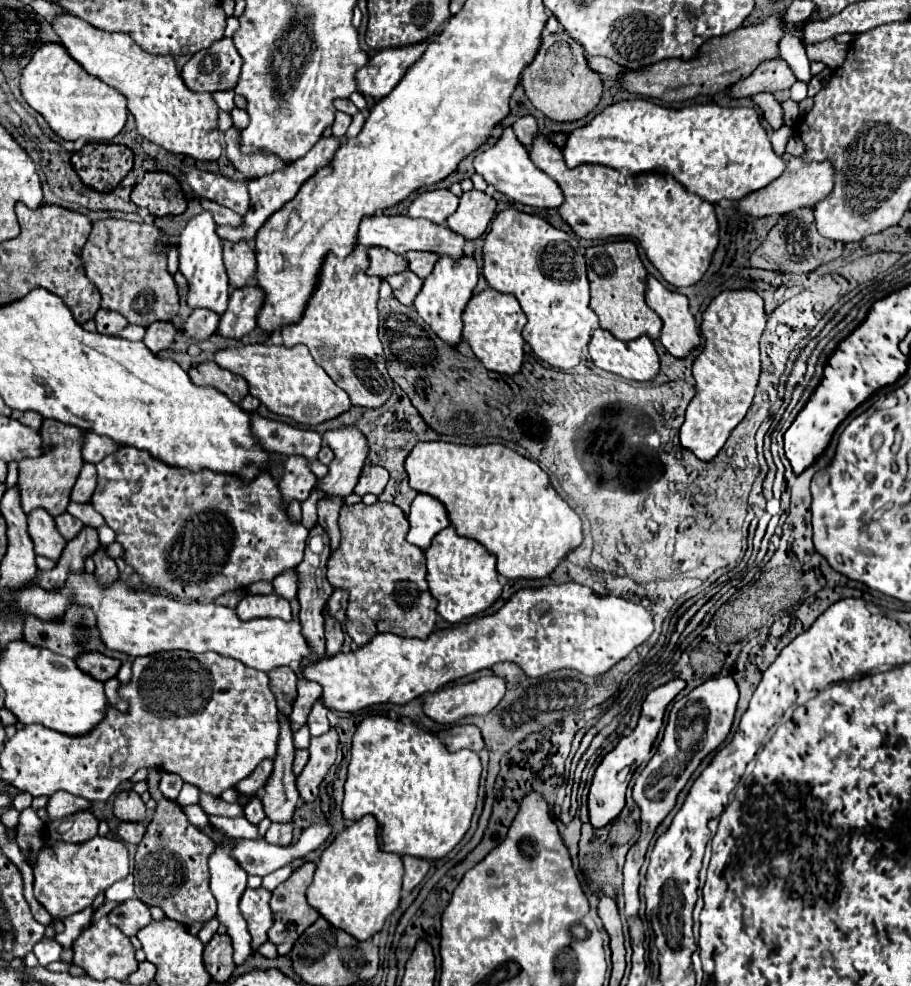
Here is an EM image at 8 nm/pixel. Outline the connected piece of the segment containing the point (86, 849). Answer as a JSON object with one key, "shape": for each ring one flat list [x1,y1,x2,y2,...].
{"shape":[[98,836,82,844,56,842,56,846,48,846,46,842,34,860,34,896,52,916,66,918,92,906,98,894,126,878,128,872,128,850,122,840]]}

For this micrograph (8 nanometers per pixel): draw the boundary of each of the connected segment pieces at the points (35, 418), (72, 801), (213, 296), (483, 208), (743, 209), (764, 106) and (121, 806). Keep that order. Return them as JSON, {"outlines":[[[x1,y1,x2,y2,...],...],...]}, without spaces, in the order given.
{"outlines":[[[12,412,12,418,16,418,18,422,22,422,24,426,28,426,32,430,38,430,44,422,44,418,40,418,40,414,36,414,36,412]],[[56,792,52,794,52,798,48,800,48,806,46,806,46,814,48,814,48,822,54,822,54,820,60,820,64,816,70,816,78,810,84,810,84,808,90,808,92,804,84,798,76,798,72,794,64,794,64,792]],[[204,210,196,214,188,226,184,228,178,248,180,248,180,272,188,278,188,304,192,308,210,308,222,314,228,304,230,286,228,286,228,272,224,270,224,258,222,258,222,240,216,238,216,222,212,218,212,212]],[[470,190,460,196,458,210,448,216,448,228,464,238,478,238,488,228,496,214,496,200,480,190]],[[782,156,784,162,786,162,786,170,780,178,776,178,774,182,770,182,766,188,754,192,754,194,746,194,738,204,738,212,740,214,746,214,746,216,754,216,754,218,762,218,762,216,782,216,790,210,796,210,796,208,802,208,802,206,808,206,812,208,820,198,826,198,830,192,832,192,832,186,834,186,834,168,830,162,802,162,800,158,796,156]],[[766,92,754,94,752,100,754,100,754,104,762,110,766,122,768,122,774,130,778,130,778,128,782,126,782,118,780,118,780,116,782,116,782,114,780,114,780,102,776,102,776,98,774,98,772,94,766,94]],[[122,790,114,800,114,816,124,822,142,822,146,818,146,804,134,790]]]}

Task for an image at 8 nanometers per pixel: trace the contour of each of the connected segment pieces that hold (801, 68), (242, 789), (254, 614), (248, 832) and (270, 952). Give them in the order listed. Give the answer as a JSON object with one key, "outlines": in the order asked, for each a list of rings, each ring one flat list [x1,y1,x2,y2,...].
{"outlines":[[[788,30,788,34,784,34,784,38,780,40,780,56,790,64,792,72,796,74,798,80,808,82,812,78,812,74,810,74,810,62,806,58,802,42,794,34,794,30]],[[264,760,260,766,256,766,256,770,250,774,250,778,240,780,234,788,240,794,256,794,264,786,264,782,268,780,270,772,272,772,272,760]],[[266,594,266,596,244,596,236,608,236,614,242,620,252,620,252,618,280,618,290,622,292,620,292,610,290,602,278,594]],[[210,816,212,826,218,826,220,830,228,832,232,838,242,840,258,840,258,826,252,826,246,818,222,818,222,816]],[[246,888,240,898,240,910,252,936,252,950,258,950,266,958,276,958,278,956,276,946,270,941,266,942,268,940,266,932,272,926,270,892,266,888]]]}

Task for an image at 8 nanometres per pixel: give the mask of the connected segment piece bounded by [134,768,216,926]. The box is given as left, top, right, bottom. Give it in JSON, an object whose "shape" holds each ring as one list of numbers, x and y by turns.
{"shape":[[150,768,148,792,158,802,158,808,134,856,136,898,140,898,148,906,160,906,168,918,174,918,176,922,182,922,186,926,190,926,192,922,206,922,216,914,216,900,212,896,208,878,208,856,214,850,214,842,202,830,188,822,176,802,160,794,158,780,158,770]]}

